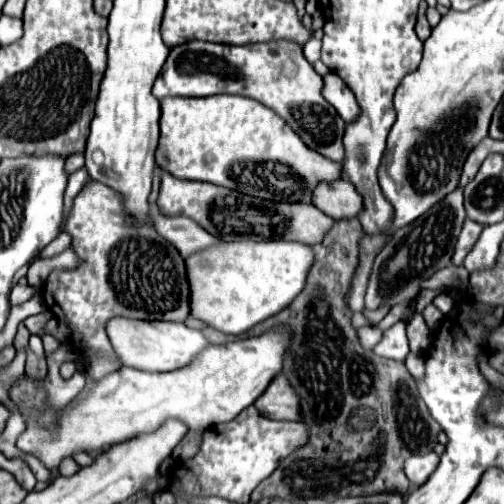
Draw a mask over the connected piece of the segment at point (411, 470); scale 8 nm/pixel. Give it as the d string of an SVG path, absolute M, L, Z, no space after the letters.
M434 451L426 453L426 455L410 455L404 461L404 473L410 479L412 487L418 487L426 481L426 477L436 469L438 465L438 455Z

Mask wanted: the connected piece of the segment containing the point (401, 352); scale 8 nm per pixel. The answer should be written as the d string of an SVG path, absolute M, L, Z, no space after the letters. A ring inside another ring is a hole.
M384 333L382 341L380 341L378 347L374 349L374 353L380 353L380 357L404 361L406 355L410 353L406 333Z

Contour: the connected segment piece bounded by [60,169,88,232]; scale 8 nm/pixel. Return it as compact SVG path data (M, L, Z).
M78 169L76 173L72 173L68 177L68 185L66 185L66 191L64 191L64 221L62 221L60 232L63 231L66 219L68 219L68 213L72 211L72 203L74 203L74 197L82 191L82 187L86 185L84 181L88 181L88 173L86 169Z

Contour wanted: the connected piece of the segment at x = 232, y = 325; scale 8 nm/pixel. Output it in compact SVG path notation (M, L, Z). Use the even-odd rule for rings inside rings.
M234 241L188 257L192 281L192 317L228 335L244 335L254 325L286 309L306 287L316 257L312 247L296 241Z

